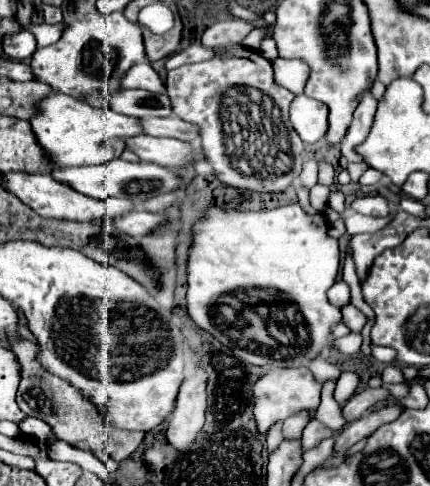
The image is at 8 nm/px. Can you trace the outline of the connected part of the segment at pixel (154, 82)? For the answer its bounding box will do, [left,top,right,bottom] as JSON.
[121,63,165,93]

